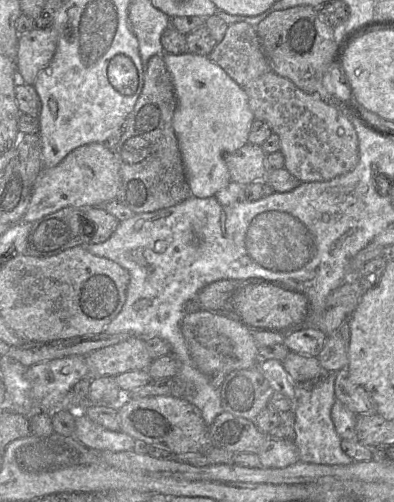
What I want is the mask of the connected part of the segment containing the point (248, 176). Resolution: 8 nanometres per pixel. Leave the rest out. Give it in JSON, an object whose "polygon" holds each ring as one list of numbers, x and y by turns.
{"polygon":[[247,143,226,157,230,180,240,185,260,181,267,174,266,153,259,145]]}

